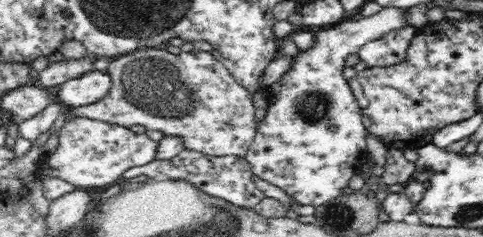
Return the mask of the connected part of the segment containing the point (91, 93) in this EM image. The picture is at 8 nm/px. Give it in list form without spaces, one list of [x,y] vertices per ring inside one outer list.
[[[90,71],[59,85],[57,103],[63,107],[78,107],[96,103],[108,93],[111,81],[107,72]]]

